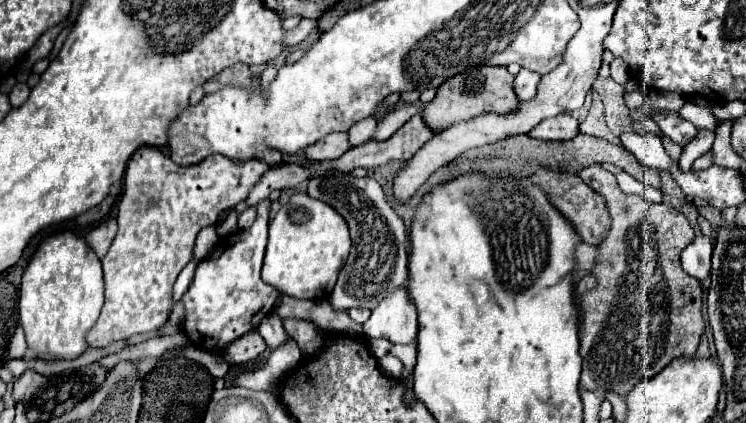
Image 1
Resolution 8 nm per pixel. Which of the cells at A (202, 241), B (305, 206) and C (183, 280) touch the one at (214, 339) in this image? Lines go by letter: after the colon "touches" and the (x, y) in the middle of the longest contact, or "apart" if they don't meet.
A: touches (212, 253)
B: touches (263, 260)
C: touches (191, 280)

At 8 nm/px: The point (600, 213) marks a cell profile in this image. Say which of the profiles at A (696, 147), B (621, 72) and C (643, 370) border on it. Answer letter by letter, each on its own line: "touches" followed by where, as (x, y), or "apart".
A: apart
B: apart
C: touches (602, 200)

